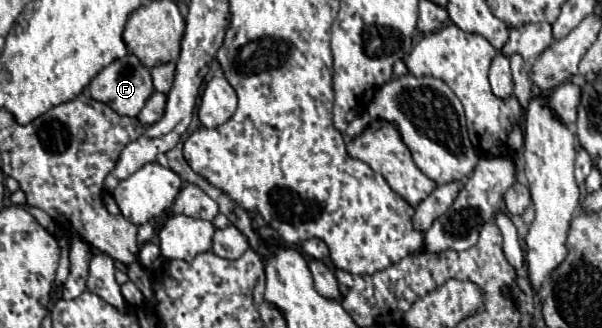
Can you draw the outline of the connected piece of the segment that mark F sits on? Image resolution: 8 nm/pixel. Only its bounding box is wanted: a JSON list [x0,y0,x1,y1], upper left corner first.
[89,53,153,117]

